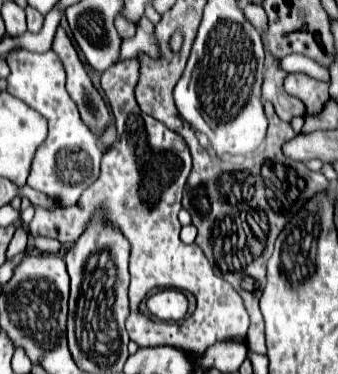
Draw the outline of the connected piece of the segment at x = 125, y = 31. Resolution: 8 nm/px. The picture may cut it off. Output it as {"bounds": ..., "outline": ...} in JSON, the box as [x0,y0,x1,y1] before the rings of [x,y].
{"bounds":[115,17,135,39],"outline":[[[123,17],[115,19],[115,29],[119,29],[119,37],[123,37],[123,39],[135,35],[135,23],[131,23],[131,21],[123,19]]]}

